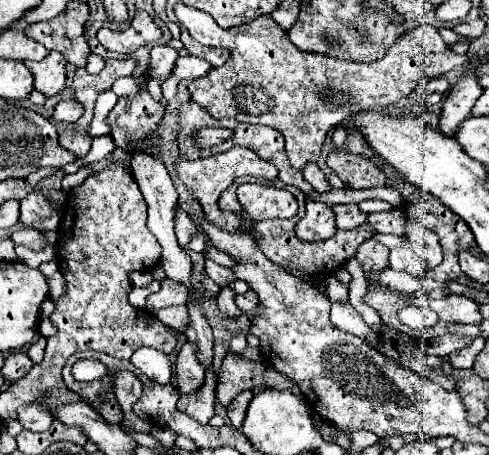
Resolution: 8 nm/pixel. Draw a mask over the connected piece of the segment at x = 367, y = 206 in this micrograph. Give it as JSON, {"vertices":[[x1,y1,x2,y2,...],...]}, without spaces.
{"vertices":[[366,199,366,201,360,201,358,207,360,207,364,213,372,213,372,211,390,211,390,203,380,201,380,199]]}

